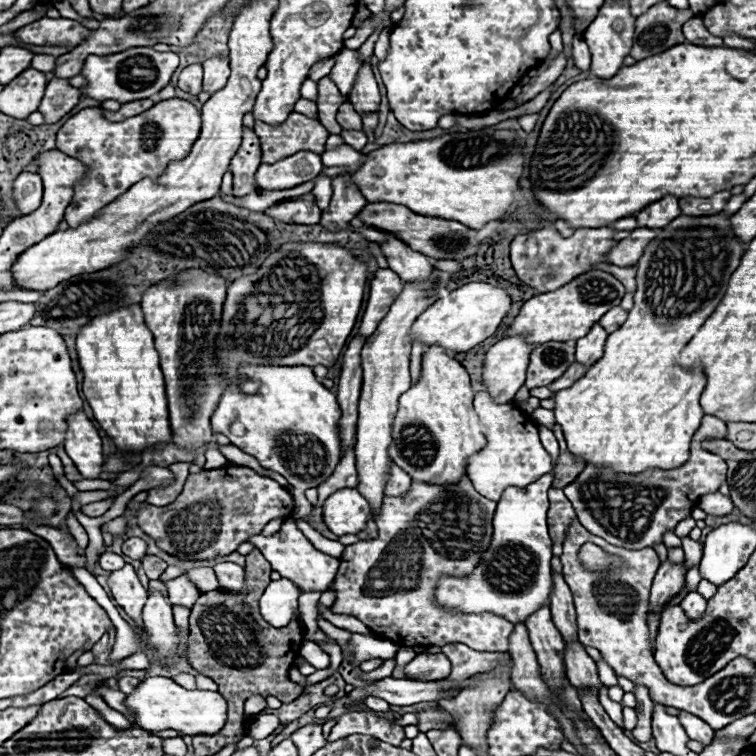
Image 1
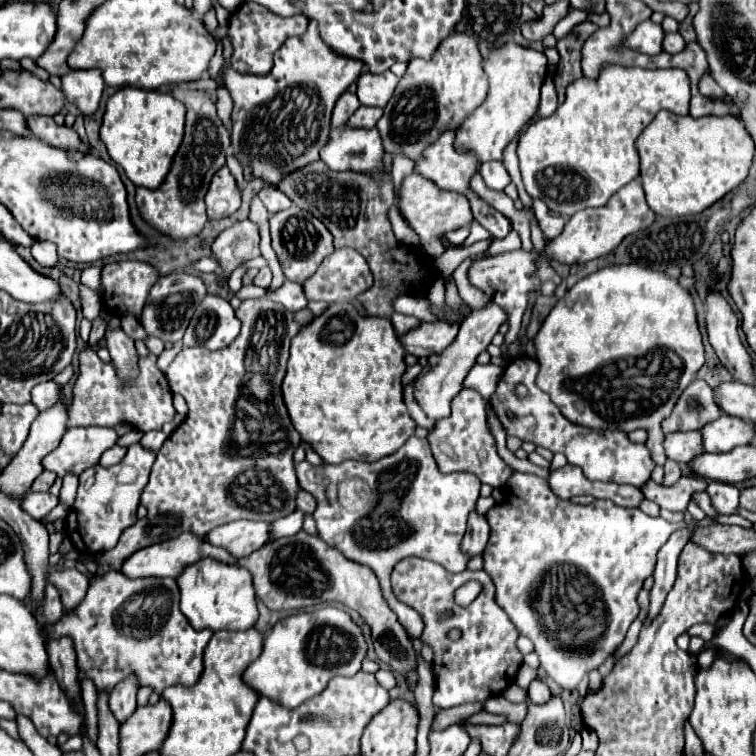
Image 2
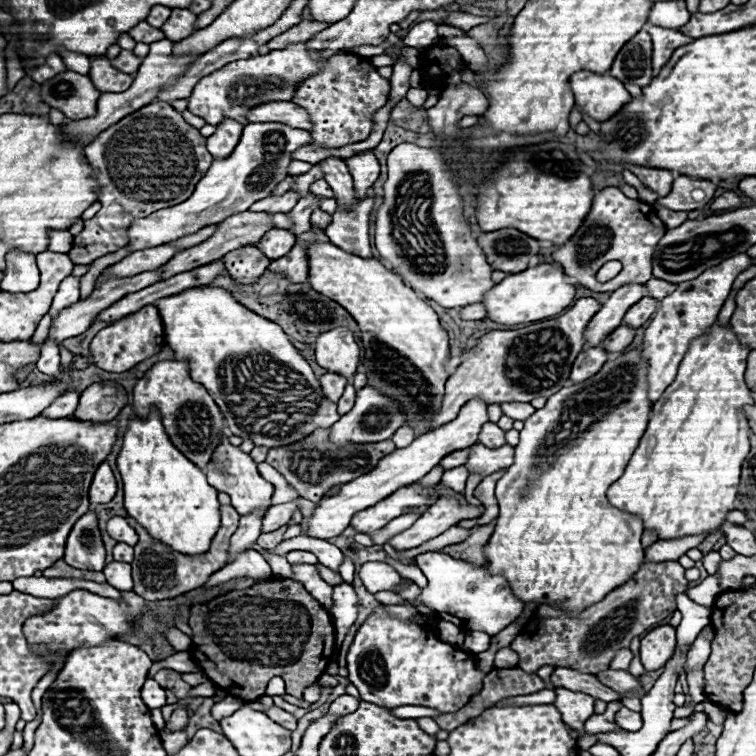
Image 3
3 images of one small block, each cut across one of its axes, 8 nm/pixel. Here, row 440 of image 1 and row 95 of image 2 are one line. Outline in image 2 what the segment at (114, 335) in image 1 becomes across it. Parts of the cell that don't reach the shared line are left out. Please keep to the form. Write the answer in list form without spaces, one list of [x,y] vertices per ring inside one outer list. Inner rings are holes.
[[[120,88],[106,104],[100,138],[108,148],[110,158],[120,164],[134,186],[156,190],[170,172],[174,154],[182,144],[186,108],[172,94],[146,92],[136,88]]]

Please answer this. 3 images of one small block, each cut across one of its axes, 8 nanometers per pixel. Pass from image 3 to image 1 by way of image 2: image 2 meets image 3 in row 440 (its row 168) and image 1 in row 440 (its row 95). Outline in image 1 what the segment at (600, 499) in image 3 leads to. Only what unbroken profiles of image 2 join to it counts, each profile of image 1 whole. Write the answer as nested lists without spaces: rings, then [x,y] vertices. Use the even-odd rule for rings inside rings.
[[[720,212],[720,214],[712,214],[712,216],[678,216],[674,218],[668,226],[664,226],[662,230],[658,230],[658,238],[654,238],[642,252],[642,258],[638,260],[638,274],[636,274],[636,292],[634,292],[634,308],[628,312],[626,322],[612,332],[606,338],[604,344],[604,356],[584,374],[584,378],[580,378],[574,386],[560,390],[554,394],[556,400],[556,422],[562,426],[566,442],[568,442],[568,450],[574,456],[582,456],[586,462],[592,462],[596,466],[608,466],[614,472],[624,472],[624,474],[640,474],[648,468],[662,468],[662,470],[670,470],[670,468],[678,468],[682,466],[682,462],[686,462],[688,458],[688,446],[690,446],[690,438],[694,434],[694,430],[698,430],[698,422],[702,420],[702,408],[698,404],[700,394],[706,386],[706,378],[702,374],[702,370],[692,368],[692,370],[684,370],[680,366],[676,366],[678,354],[682,352],[682,348],[686,346],[686,342],[690,342],[690,338],[696,334],[696,328],[702,326],[702,322],[706,322],[706,318],[712,314],[712,310],[718,306],[718,302],[724,298],[726,294],[726,286],[730,282],[730,274],[738,268],[742,254],[746,252],[746,246],[742,240],[736,238],[732,226],[730,226],[730,216]]]

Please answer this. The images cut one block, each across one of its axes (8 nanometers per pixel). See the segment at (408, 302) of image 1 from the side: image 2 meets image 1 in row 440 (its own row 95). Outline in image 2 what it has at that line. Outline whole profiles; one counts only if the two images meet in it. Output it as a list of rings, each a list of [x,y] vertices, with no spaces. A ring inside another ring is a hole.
[[[390,70],[382,74],[370,74],[362,72],[356,80],[358,84],[358,100],[366,106],[380,106],[384,108],[390,96],[394,94],[394,88],[398,84],[398,76],[394,76]]]

